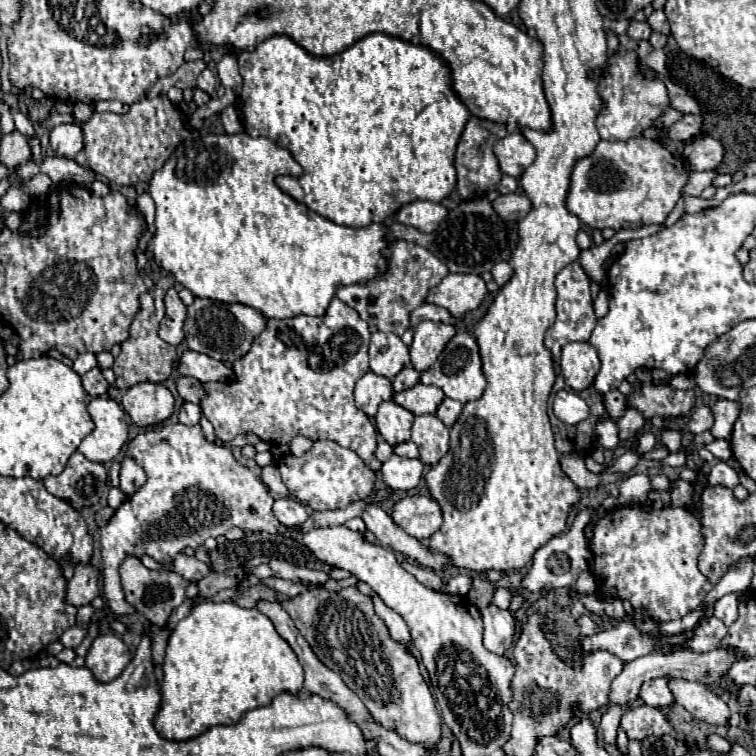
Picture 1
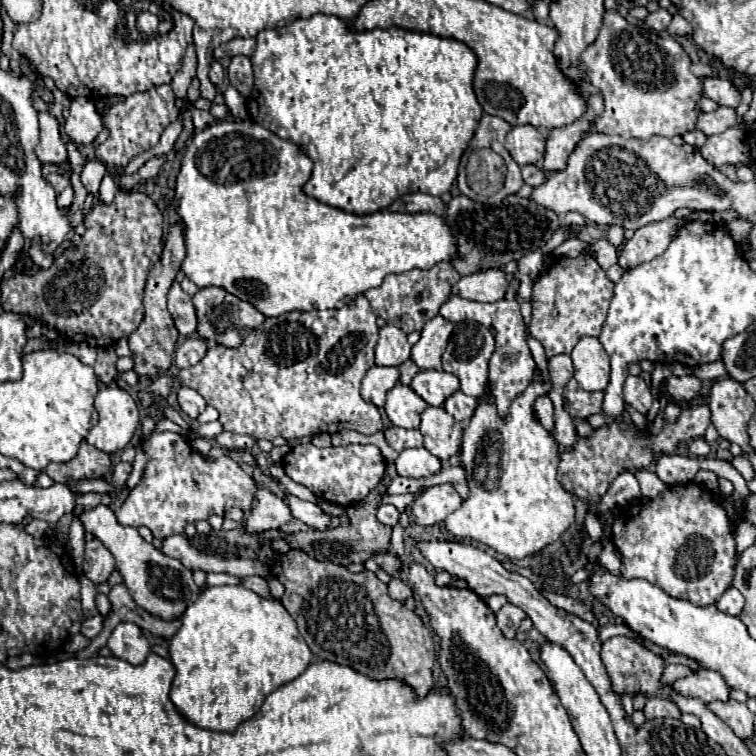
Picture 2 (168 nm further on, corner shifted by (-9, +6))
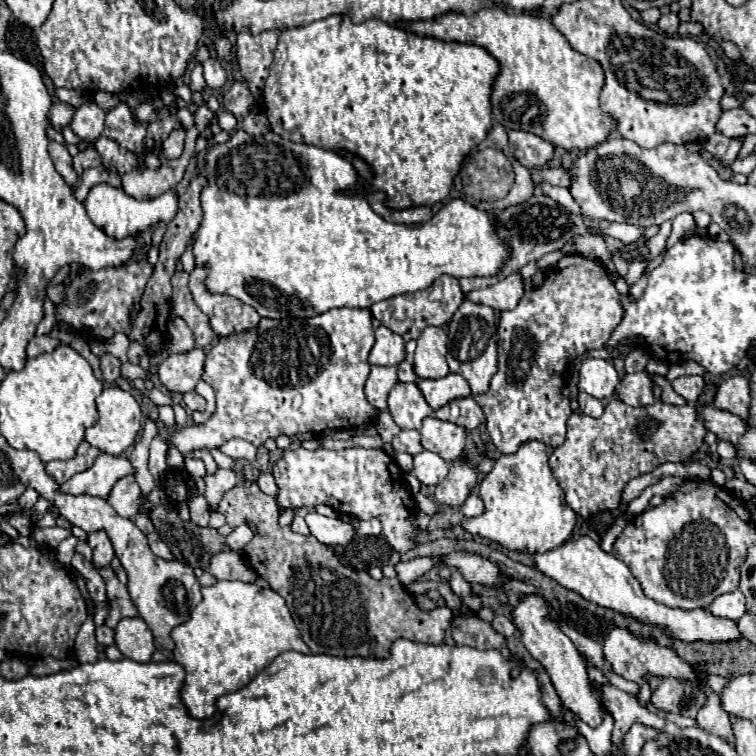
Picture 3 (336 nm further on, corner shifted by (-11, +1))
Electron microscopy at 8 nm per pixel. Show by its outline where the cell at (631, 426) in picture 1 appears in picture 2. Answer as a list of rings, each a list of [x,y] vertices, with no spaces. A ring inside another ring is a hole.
[[[628,376],[624,382],[624,402],[642,414],[648,414],[652,406],[652,394],[642,376]]]

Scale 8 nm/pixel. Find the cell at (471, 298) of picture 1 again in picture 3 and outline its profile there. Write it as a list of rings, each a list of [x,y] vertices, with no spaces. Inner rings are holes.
[[[514,273],[514,275],[508,275],[506,279],[498,281],[496,285],[486,287],[486,289],[468,291],[464,297],[472,303],[488,305],[494,311],[506,311],[506,309],[514,309],[518,305],[522,293],[524,293],[522,277],[518,273]]]

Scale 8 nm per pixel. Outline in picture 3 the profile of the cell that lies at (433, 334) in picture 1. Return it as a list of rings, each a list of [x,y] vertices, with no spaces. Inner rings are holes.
[[[428,327],[418,337],[414,371],[422,379],[440,379],[450,373],[446,365],[446,331],[442,327]]]

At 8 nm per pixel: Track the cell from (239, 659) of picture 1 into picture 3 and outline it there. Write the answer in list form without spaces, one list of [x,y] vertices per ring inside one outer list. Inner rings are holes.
[[[218,581],[212,587],[202,587],[202,603],[192,611],[190,619],[172,631],[174,639],[174,661],[184,667],[186,679],[180,691],[182,703],[190,717],[194,719],[210,719],[216,715],[218,707],[216,701],[226,693],[236,693],[238,689],[246,687],[256,675],[260,675],[270,663],[286,653],[286,651],[298,651],[308,655],[310,649],[300,637],[300,631],[296,629],[296,623],[292,621],[292,615],[284,603],[284,599],[272,591],[262,589],[258,585],[244,585],[240,581]]]

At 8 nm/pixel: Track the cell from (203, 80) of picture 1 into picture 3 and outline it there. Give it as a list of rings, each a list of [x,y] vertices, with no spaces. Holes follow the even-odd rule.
[[[210,57],[208,61],[202,63],[204,67],[204,79],[206,79],[206,85],[212,87],[212,89],[222,89],[226,83],[228,83],[228,73],[226,69],[220,65],[218,59]]]

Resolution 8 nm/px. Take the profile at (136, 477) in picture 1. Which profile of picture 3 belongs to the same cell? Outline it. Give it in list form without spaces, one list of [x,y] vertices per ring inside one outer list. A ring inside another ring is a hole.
[[[126,475],[126,477],[116,481],[116,485],[112,487],[112,491],[106,497],[106,501],[116,509],[116,513],[120,517],[132,519],[138,513],[140,497],[142,497],[140,487],[138,487],[134,475]]]

